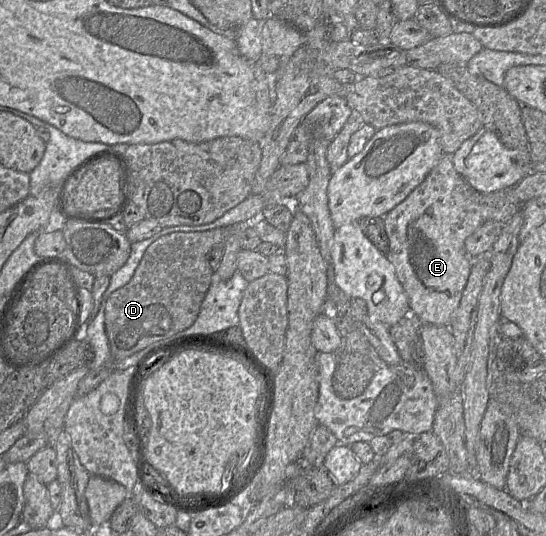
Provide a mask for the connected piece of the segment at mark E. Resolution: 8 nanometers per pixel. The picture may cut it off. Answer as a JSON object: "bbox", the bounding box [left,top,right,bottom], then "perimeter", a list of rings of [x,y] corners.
{"bbox":[384,155,486,325],"perimeter":[[[444,155],[425,180],[384,216],[389,238],[386,257],[394,266],[397,279],[408,297],[410,314],[418,324],[450,325],[473,266],[466,252],[465,240],[486,222],[481,213],[481,196],[456,171],[451,155]]]}

